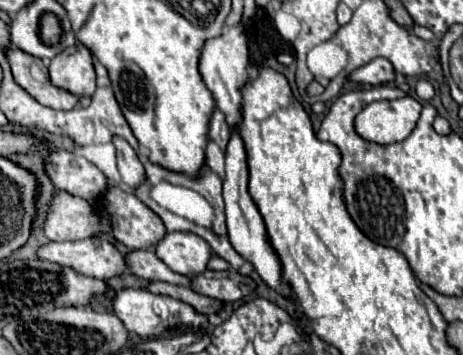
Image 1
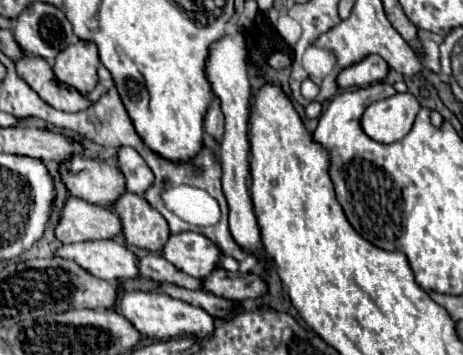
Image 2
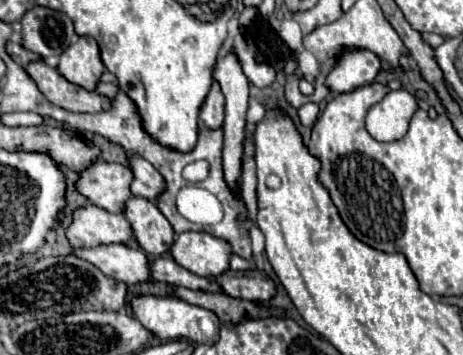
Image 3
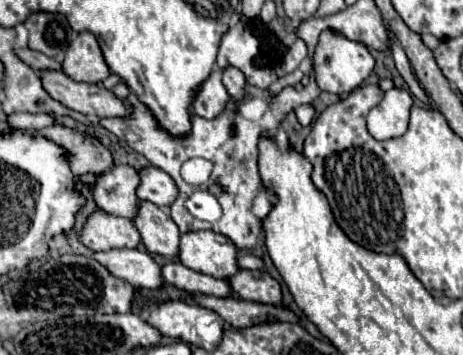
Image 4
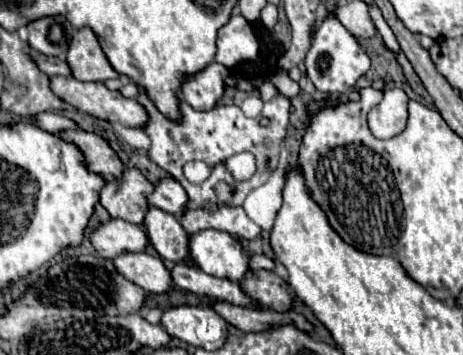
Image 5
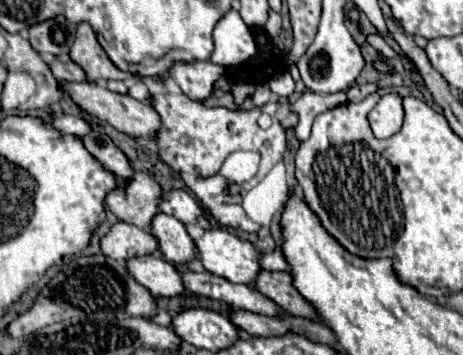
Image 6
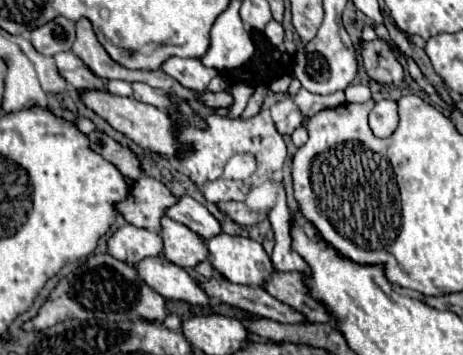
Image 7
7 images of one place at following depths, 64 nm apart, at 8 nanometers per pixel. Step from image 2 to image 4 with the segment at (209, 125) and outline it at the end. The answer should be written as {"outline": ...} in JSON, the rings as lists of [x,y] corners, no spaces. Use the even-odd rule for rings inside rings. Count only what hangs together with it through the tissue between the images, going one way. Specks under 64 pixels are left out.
{"outline":[[[214,68],[210,76],[200,84],[194,100],[192,100],[192,112],[200,114],[204,118],[218,116],[224,106],[228,104],[228,92],[222,84],[222,68]]]}

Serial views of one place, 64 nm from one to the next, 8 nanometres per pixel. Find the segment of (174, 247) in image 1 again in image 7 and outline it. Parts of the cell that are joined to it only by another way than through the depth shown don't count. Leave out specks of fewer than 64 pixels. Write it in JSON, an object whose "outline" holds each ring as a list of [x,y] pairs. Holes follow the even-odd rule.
{"outline":[[[224,234],[206,244],[212,266],[234,284],[264,286],[276,272],[270,256],[256,240]]]}

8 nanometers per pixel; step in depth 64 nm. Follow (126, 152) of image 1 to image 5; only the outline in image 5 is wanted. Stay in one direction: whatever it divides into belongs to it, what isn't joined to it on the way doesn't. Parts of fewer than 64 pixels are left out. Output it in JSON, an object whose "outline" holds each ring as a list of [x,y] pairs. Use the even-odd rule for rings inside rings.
{"outline":[[[166,178],[160,184],[156,184],[152,196],[148,196],[148,202],[168,214],[182,216],[182,212],[186,210],[186,204],[188,204],[188,194],[176,180]]]}

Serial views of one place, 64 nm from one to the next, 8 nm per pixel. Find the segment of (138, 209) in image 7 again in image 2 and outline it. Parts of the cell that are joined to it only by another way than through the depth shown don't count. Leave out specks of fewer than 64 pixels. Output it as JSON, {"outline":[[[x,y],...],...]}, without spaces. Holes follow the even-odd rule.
{"outline":[[[74,156],[60,164],[60,172],[72,196],[96,206],[112,208],[112,204],[126,192],[122,170],[108,162]]]}

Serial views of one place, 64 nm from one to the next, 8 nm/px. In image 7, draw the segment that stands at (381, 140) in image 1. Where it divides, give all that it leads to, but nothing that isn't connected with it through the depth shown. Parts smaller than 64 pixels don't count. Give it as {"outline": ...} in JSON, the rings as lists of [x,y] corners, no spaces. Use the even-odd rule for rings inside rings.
{"outline":[[[380,100],[370,112],[370,128],[376,138],[388,138],[398,124],[398,106],[392,100]]]}

